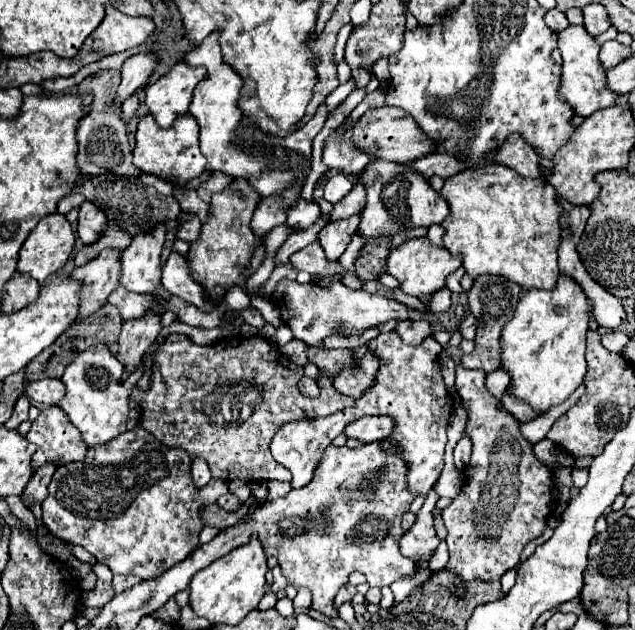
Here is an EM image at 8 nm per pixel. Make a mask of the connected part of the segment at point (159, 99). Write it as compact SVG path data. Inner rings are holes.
M177 62L163 78L147 88L147 108L157 124L169 128L173 120L189 110L195 86L207 78L207 70Z

